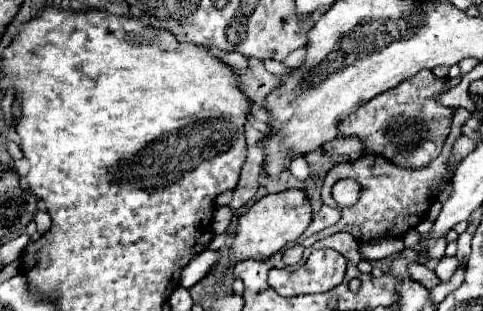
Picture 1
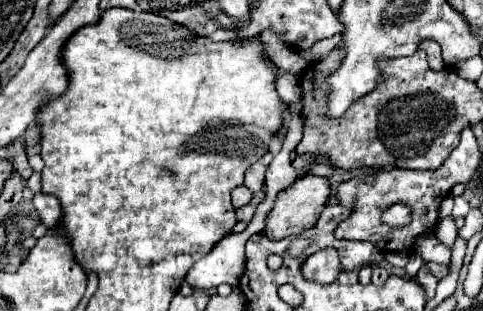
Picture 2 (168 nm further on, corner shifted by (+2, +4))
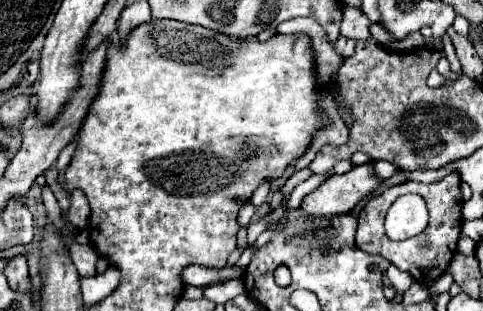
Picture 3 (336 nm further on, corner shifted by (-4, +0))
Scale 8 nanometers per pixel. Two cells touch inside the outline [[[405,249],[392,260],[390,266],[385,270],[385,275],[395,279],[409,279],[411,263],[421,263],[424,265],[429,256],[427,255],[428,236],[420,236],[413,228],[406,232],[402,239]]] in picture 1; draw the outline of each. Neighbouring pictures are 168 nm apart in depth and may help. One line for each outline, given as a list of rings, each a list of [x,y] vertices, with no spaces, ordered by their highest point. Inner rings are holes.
[[[413,228],[406,232],[404,235],[403,243],[405,246],[405,249],[412,249],[413,251],[417,252],[421,249],[421,236],[420,234]]]
[[[421,236],[421,249],[420,251],[413,251],[412,249],[404,249],[397,258],[392,260],[390,266],[385,270],[385,275],[395,279],[409,279],[410,278],[410,265],[411,263],[421,263],[424,265],[429,256],[427,255],[428,236]]]

